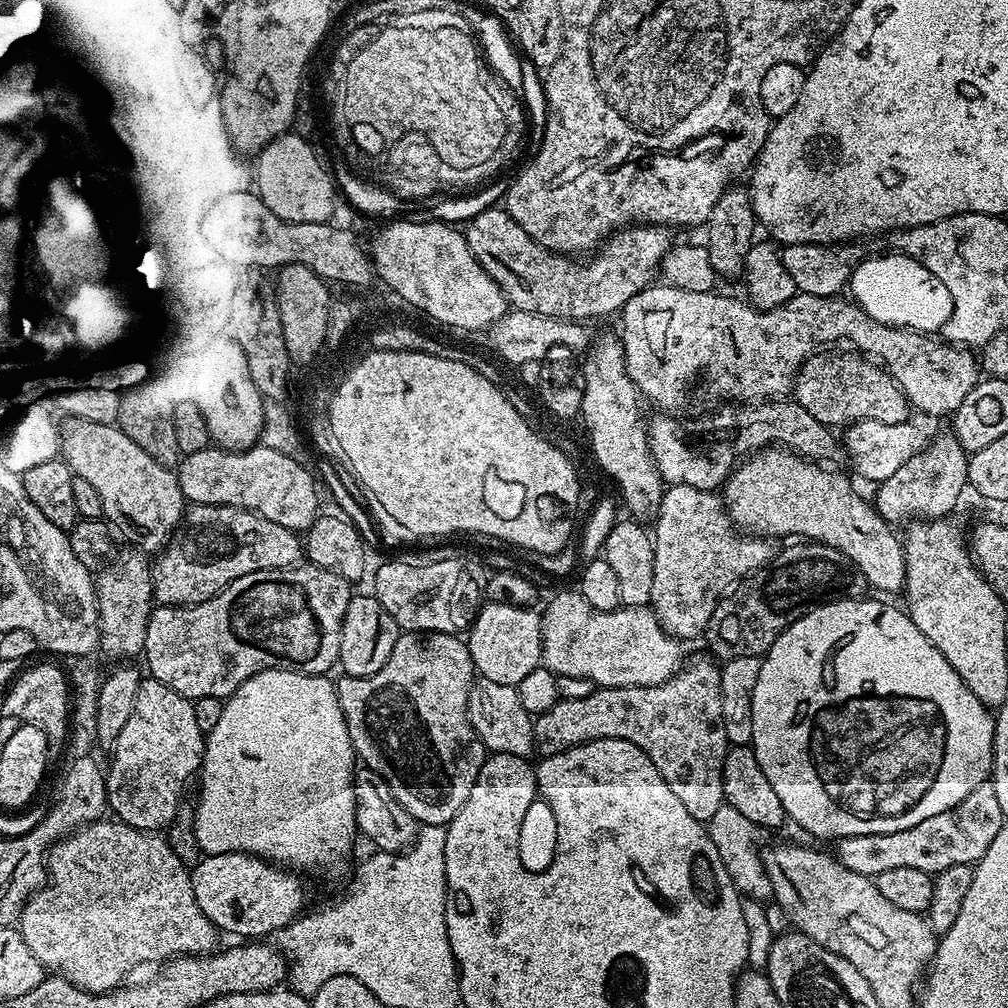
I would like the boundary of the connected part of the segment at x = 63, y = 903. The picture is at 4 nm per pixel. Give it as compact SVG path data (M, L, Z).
M101 818L53 844L51 852L48 853L46 867L48 879L44 887L34 893L28 903L24 905L18 921L18 930L26 942L26 946L30 946L30 954L34 954L34 958L38 958L38 962L44 965L49 973L63 976L64 979L69 980L84 992L111 992L121 987L125 983L124 975L134 971L139 964L148 964L151 960L167 962L178 956L208 954L215 949L212 947L217 947L218 930L210 922L210 918L206 918L206 914L202 914L202 910L198 908L198 902L194 898L192 889L191 871L178 858L178 854L174 854L174 850L170 850L167 839L163 835L146 832L142 828L131 828L128 824L122 824L115 818Z

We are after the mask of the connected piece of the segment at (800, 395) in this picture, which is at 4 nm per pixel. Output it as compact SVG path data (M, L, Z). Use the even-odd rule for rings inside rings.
M840 352L837 356L813 354L796 374L794 399L818 422L829 426L847 426L854 422L873 420L887 424L909 423L910 405L904 392L892 381L892 376L879 363L857 354Z

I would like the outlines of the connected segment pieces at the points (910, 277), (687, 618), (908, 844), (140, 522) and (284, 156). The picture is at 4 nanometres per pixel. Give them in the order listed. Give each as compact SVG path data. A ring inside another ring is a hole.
M904 253L864 258L849 280L849 293L868 317L882 325L925 334L939 333L953 314L953 296L936 274Z
M685 484L665 487L654 523L654 586L650 589L650 607L662 630L681 642L692 640L695 636L703 637L710 622L710 614L714 614L721 596L735 588L749 574L771 562L774 555L771 539L745 534L734 527L723 499L712 490Z
M985 782L970 790L970 794L966 794L958 806L942 814L934 814L934 818L926 818L926 822L910 826L910 830L898 830L890 834L841 836L835 841L834 855L838 863L846 866L846 870L854 870L854 874L873 878L885 870L895 870L901 866L935 874L950 870L950 866L975 865L984 857L986 850L990 850L990 842L998 838L998 830L1002 830L1004 823L1006 817L1002 814L994 786Z
M65 419L63 423L63 459L73 476L86 478L86 482L98 490L107 523L117 533L120 531L122 535L136 540L135 547L141 553L159 553L165 547L165 537L181 527L186 511L177 473L154 462L154 458L150 458L142 446L130 442L116 424L103 428L85 420Z
M300 134L277 136L258 156L260 169L254 172L254 184L258 194L278 214L278 218L294 222L327 224L333 219L338 187L330 168L320 161L311 139Z

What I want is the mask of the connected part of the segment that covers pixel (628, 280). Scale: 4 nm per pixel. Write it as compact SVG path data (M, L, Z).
M625 226L592 254L597 256L587 257L588 264L579 264L576 261L579 259L551 252L531 240L528 243L528 282L520 282L520 298L506 299L515 311L567 318L572 322L588 322L591 316L619 313L635 292L649 287L647 276L661 267L661 260L673 247L674 240L668 237L668 232L664 226Z

